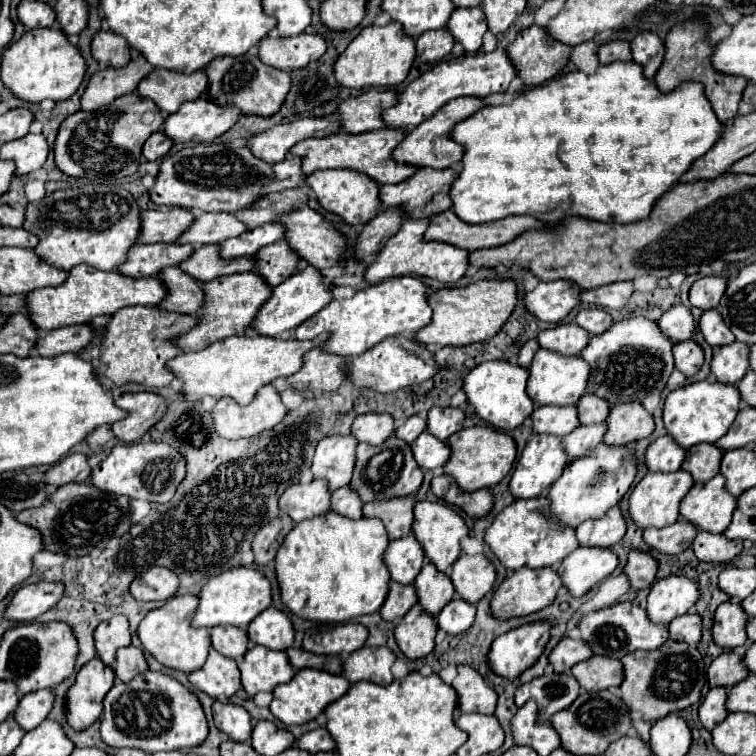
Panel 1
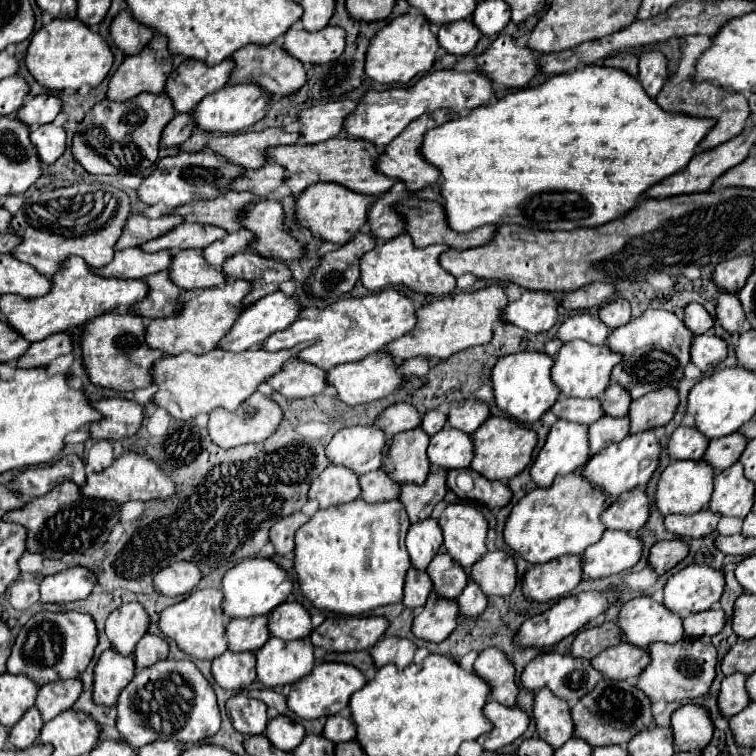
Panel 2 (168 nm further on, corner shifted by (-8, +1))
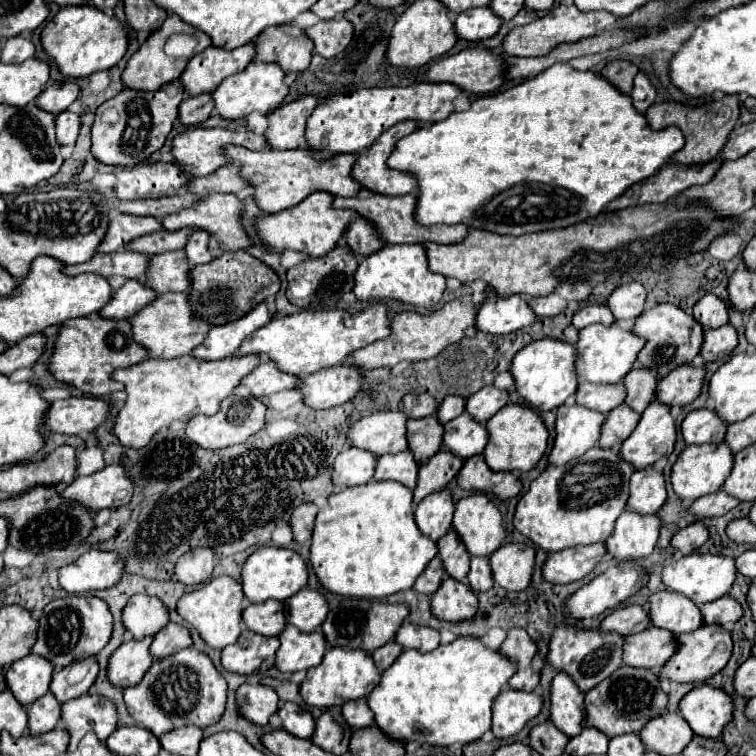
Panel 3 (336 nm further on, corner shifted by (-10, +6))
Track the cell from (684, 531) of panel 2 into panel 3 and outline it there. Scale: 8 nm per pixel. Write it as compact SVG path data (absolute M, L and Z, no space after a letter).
M719 490L715 494L707 494L699 500L695 500L689 506L689 512L695 514L697 518L715 518L715 516L723 516L727 514L731 508L735 508L741 500L735 500L735 496L727 496L727 492Z

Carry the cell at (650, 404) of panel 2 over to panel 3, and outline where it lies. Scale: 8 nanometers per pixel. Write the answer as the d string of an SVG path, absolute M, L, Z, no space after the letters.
M681 364L665 378L659 380L657 400L669 406L685 406L691 404L703 388L705 382L705 366L693 368L691 364Z

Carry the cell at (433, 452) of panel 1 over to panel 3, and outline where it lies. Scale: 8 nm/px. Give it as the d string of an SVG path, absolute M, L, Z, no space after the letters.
M467 412L445 424L443 448L451 450L463 460L481 454L485 450L487 440L489 440L487 428L479 424L475 418L471 418L471 414Z

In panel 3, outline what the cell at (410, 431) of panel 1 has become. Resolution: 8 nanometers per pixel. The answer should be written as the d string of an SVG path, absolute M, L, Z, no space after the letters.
M447 396L437 410L437 418L439 418L439 422L445 424L463 412L465 412L465 398L463 396Z

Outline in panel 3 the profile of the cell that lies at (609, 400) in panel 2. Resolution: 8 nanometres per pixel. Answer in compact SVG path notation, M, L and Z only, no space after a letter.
M633 368L623 382L627 388L625 404L641 414L653 402L659 378L649 368Z

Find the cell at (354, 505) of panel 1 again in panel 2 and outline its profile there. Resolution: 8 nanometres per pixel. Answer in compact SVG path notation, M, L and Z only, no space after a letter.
M381 469L361 475L359 487L361 487L361 499L367 503L391 501L399 495L399 485L393 483Z

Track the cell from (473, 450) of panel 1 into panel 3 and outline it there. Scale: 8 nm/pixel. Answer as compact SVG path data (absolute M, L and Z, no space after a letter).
M507 404L487 422L487 430L489 430L489 442L483 450L483 456L489 468L495 472L529 472L539 464L539 460L547 450L549 430L545 428L539 414L533 412L529 406Z

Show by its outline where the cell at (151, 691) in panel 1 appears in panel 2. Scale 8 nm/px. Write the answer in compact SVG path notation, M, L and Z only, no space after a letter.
M165 659L147 669L135 671L133 681L121 691L121 695L117 699L117 729L135 751L141 745L147 745L147 743L153 743L159 739L161 741L171 739L177 743L197 743L207 737L213 737L219 731L219 727L221 727L221 717L219 717L213 687L199 673L199 669L193 665L193 661Z

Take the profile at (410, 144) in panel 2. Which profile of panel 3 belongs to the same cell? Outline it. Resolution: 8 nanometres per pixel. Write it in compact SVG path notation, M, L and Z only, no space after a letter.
M399 122L387 132L383 132L383 136L379 136L379 140L371 144L371 148L367 148L363 154L357 156L355 166L351 170L351 178L357 180L363 188L383 196L403 196L415 192L417 186L411 174L405 176L403 172L391 170L385 164L387 156L395 148L395 142L413 132L415 128L417 128L415 122Z

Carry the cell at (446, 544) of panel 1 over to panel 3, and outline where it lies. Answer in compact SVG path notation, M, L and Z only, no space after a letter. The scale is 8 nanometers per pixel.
M485 494L457 502L453 528L471 556L491 556L507 538L501 510Z

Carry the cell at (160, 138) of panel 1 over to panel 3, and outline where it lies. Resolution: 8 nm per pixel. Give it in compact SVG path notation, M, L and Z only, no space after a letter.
M199 94L199 96L185 98L179 106L179 120L185 126L205 122L211 116L213 108L215 108L215 102L211 100L211 94Z

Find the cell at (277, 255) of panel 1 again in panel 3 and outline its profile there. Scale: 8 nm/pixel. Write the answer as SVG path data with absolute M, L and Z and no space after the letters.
M221 252L221 256L215 256L215 260L193 268L189 292L191 310L197 320L209 322L213 326L229 324L249 314L269 296L275 296L279 292L279 286L281 282L277 274L247 252Z

